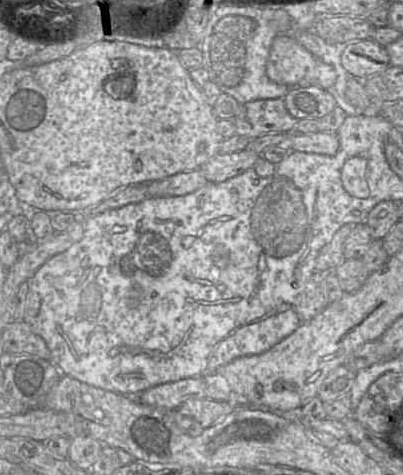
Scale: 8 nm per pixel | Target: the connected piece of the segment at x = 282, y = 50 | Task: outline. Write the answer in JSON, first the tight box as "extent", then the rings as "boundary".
{"extent":[266,35,337,89],"boundary":[[[277,35],[266,64],[267,76],[289,87],[318,86],[330,89],[337,80],[334,61],[324,62],[286,35]]]}

